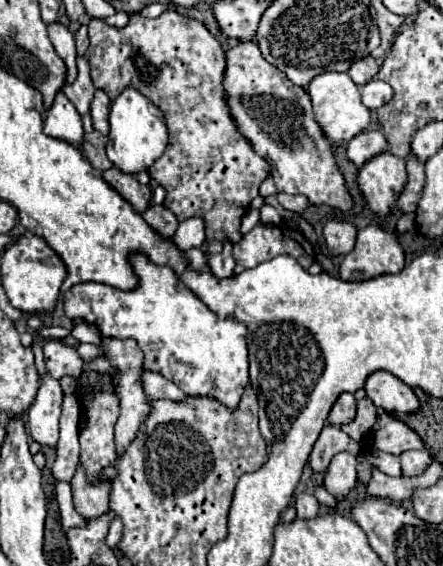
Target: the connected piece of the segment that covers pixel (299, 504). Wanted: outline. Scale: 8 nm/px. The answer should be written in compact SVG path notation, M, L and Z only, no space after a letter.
M300 493L300 495L296 497L296 517L304 517L304 519L316 517L318 509L320 509L320 505L318 505L318 501L316 501L314 495L310 495L310 493Z

